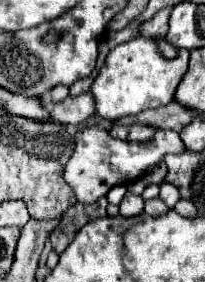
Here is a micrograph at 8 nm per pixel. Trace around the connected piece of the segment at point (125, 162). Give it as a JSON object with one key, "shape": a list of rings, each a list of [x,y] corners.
{"shape":[[[92,125],[78,133],[76,137],[76,151],[68,161],[64,177],[68,185],[76,191],[76,199],[80,203],[94,203],[96,199],[104,197],[114,185],[126,185],[142,177],[146,169],[160,163],[160,159],[168,153],[184,153],[186,147],[176,131],[156,131],[154,139],[144,143],[128,143],[110,137],[102,127]]]}

